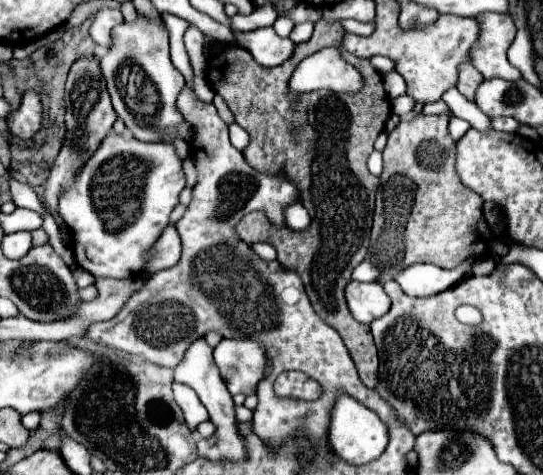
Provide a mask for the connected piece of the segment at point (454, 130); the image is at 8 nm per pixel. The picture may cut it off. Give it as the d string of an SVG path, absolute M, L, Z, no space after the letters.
M452 117L452 119L450 119L450 135L452 135L454 141L462 139L462 135L464 135L468 129L470 129L470 125L468 125L466 121L462 121L462 119L458 119L458 117Z

